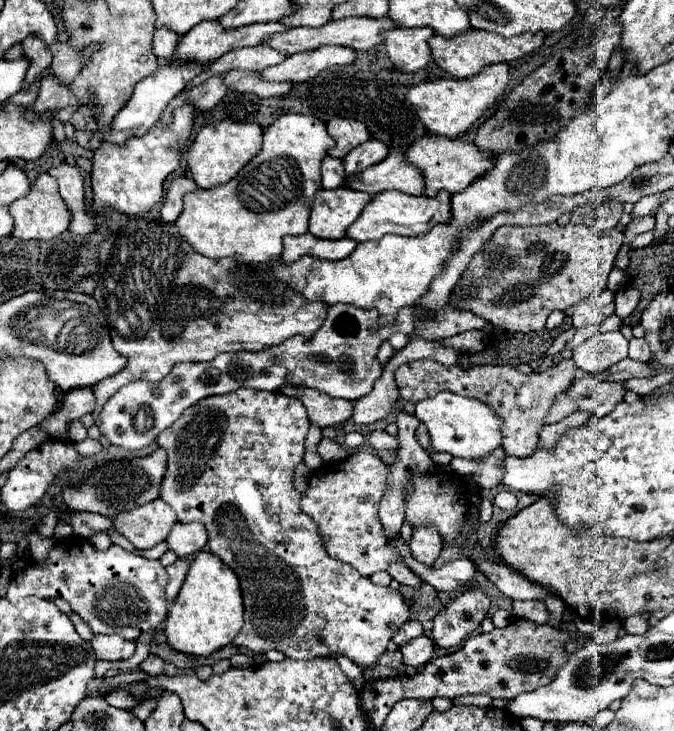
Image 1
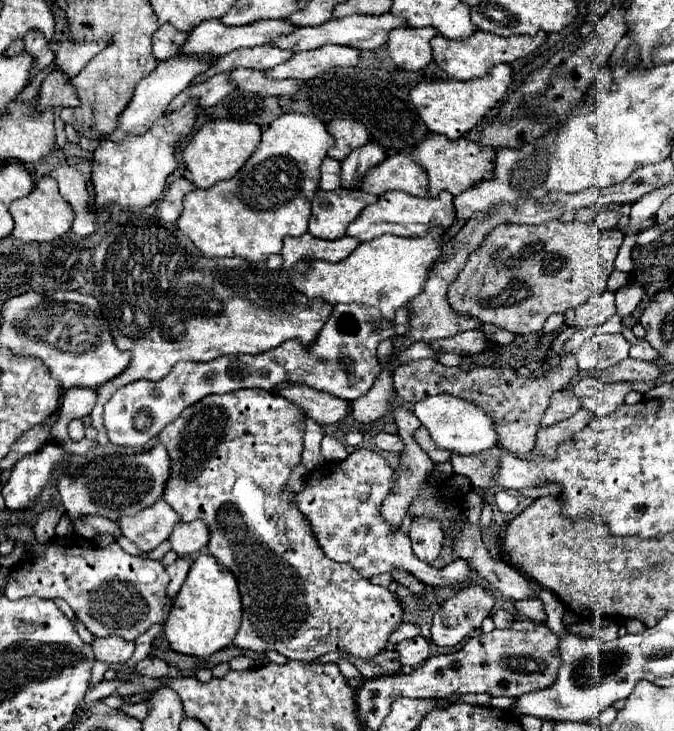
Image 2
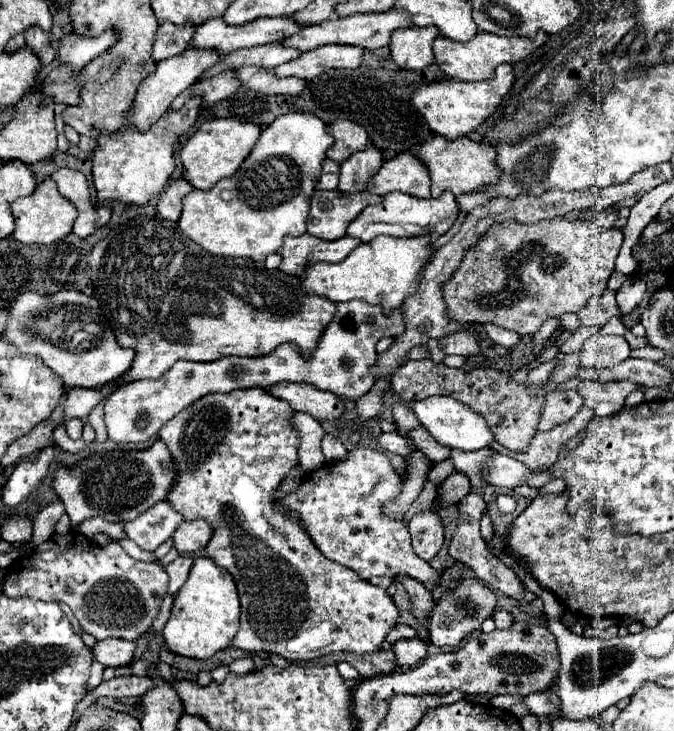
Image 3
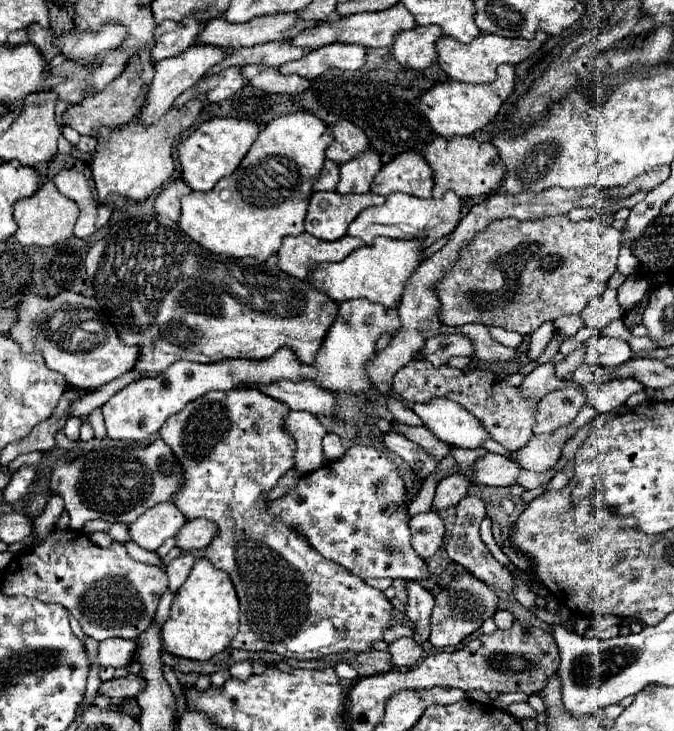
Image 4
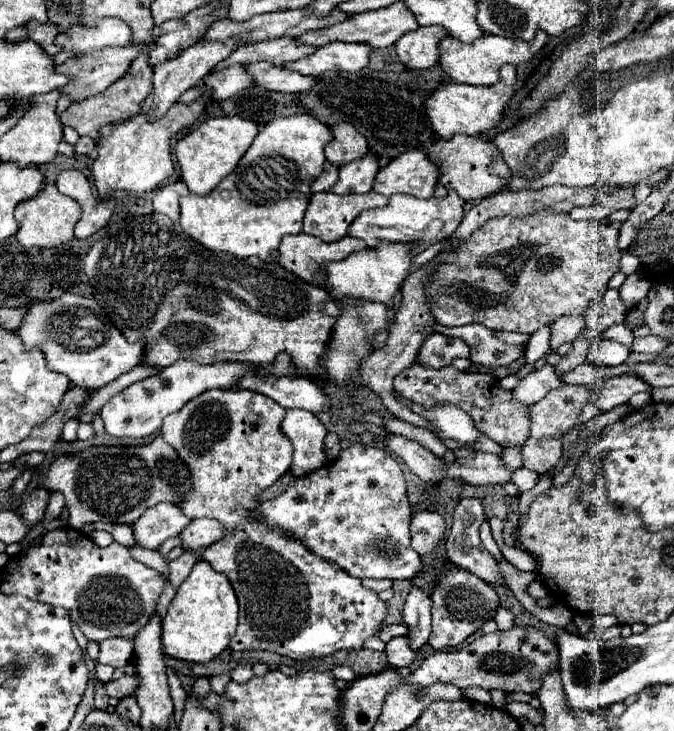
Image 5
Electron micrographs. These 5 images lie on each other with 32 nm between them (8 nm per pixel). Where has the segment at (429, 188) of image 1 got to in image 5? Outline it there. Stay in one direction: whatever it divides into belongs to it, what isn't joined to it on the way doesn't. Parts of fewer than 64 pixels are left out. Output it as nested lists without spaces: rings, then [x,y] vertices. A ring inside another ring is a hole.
[[[454,136],[450,140],[438,140],[430,150],[428,156],[438,164],[440,168],[440,178],[438,178],[438,188],[434,192],[436,198],[444,198],[450,188],[458,192],[460,198],[464,200],[478,200],[478,198],[488,198],[498,192],[502,192],[512,178],[510,168],[502,160],[500,150],[494,146],[490,140],[482,140],[478,136]]]

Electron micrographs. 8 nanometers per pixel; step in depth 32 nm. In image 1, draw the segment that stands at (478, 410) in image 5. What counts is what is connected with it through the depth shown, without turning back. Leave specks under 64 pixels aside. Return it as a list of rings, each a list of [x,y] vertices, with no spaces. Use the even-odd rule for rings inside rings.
[[[564,358],[556,366],[550,366],[544,372],[522,374],[518,368],[512,366],[472,366],[462,370],[460,366],[442,366],[434,360],[414,360],[402,364],[396,370],[396,386],[400,398],[408,402],[420,402],[426,396],[436,396],[438,392],[456,392],[460,396],[476,398],[488,404],[500,418],[502,418],[502,448],[506,454],[516,458],[528,458],[534,454],[538,444],[538,430],[544,426],[544,416],[552,406],[556,394],[566,392],[574,380],[576,364],[572,358]]]

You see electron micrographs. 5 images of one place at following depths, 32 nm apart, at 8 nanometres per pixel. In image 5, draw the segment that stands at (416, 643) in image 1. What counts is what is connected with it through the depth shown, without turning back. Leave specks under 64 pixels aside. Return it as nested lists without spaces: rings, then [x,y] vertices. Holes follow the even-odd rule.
[[[392,638],[386,648],[386,662],[388,666],[392,668],[402,668],[402,666],[410,666],[416,658],[418,652],[414,652],[410,646],[408,646],[408,638]]]

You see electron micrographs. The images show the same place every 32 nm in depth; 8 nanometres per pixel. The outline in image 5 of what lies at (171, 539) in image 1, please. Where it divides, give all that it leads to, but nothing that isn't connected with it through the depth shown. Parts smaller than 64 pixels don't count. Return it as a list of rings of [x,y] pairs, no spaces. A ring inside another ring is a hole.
[[[214,518],[192,520],[192,524],[180,534],[182,548],[186,548],[186,550],[202,550],[202,548],[218,542],[220,538],[224,538],[224,534],[226,534],[226,530],[224,530],[222,522],[218,522]]]

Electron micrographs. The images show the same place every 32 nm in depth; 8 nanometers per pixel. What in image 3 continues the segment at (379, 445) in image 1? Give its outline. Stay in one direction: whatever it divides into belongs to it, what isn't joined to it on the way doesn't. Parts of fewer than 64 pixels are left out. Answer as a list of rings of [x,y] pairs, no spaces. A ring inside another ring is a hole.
[[[392,432],[392,434],[380,434],[378,438],[382,450],[388,450],[388,452],[394,452],[394,454],[400,454],[402,458],[410,458],[414,454],[414,446],[398,432]]]

